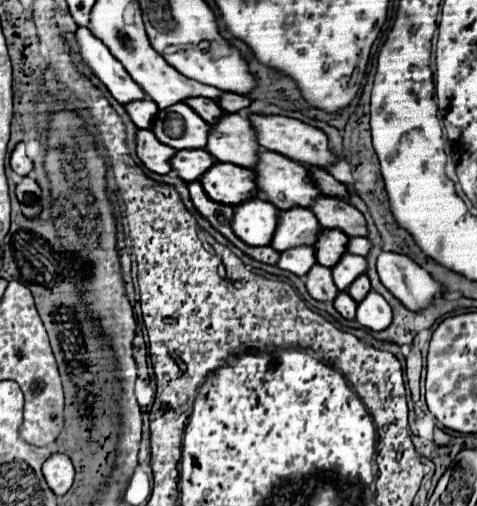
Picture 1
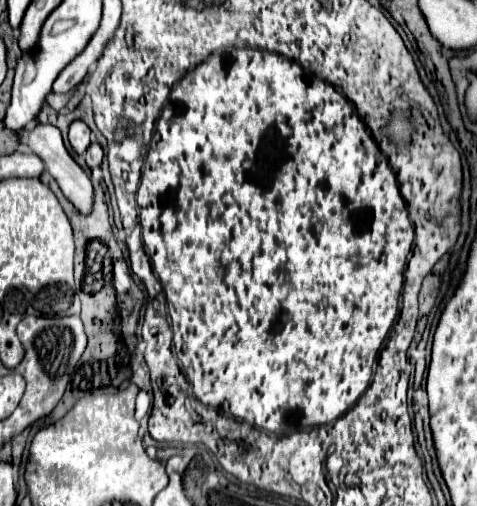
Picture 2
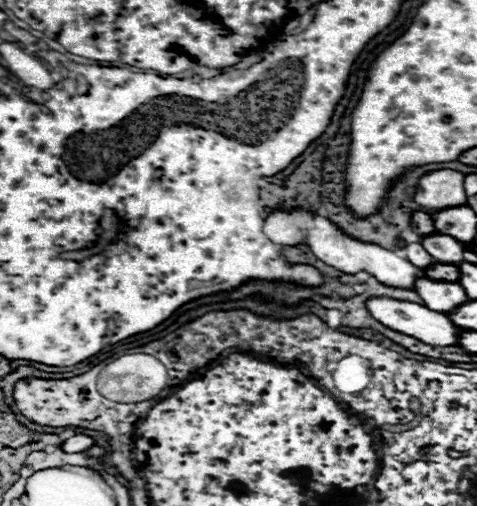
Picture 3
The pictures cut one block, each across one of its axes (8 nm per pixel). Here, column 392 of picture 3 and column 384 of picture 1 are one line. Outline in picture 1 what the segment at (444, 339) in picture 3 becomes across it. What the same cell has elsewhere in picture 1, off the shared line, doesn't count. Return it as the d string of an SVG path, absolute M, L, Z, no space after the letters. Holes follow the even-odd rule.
M368 292L368 296L358 304L356 320L372 332L382 332L392 324L392 308L380 294Z

